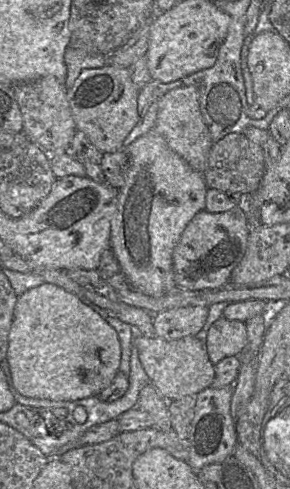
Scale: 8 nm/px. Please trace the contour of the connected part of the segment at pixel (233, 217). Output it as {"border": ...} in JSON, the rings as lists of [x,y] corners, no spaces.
{"border":[[[240,206],[225,212],[196,213],[183,230],[172,260],[176,286],[188,290],[217,288],[229,281],[231,271],[240,262],[250,228]]]}

